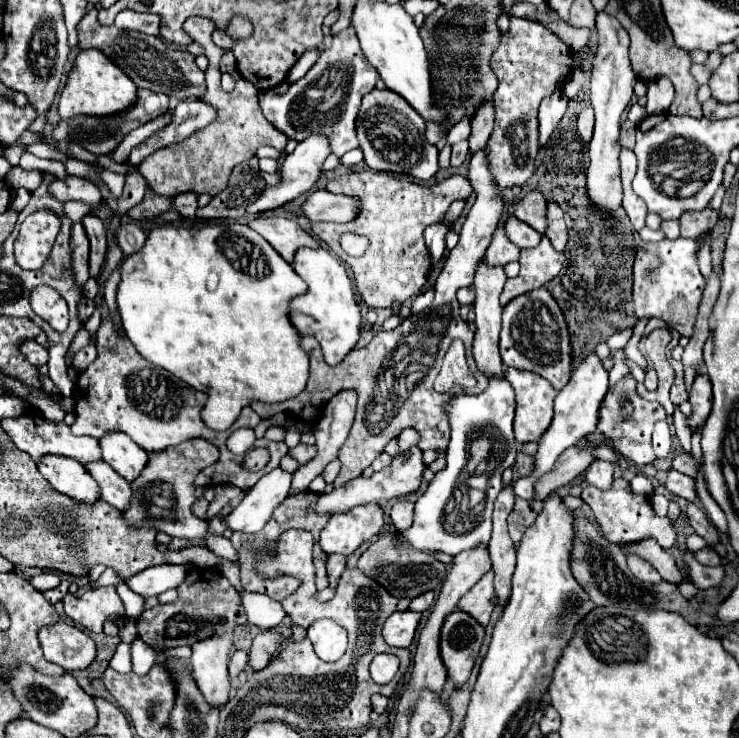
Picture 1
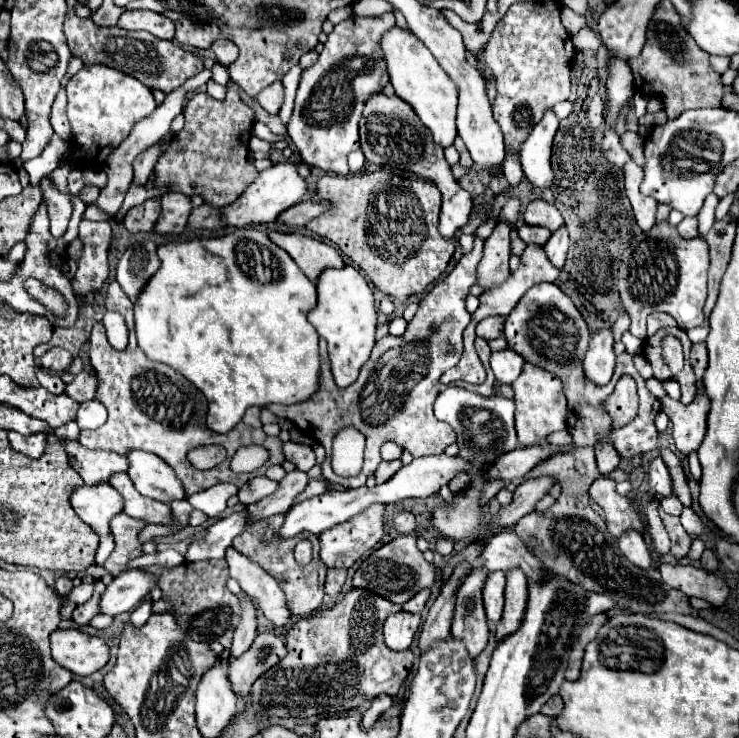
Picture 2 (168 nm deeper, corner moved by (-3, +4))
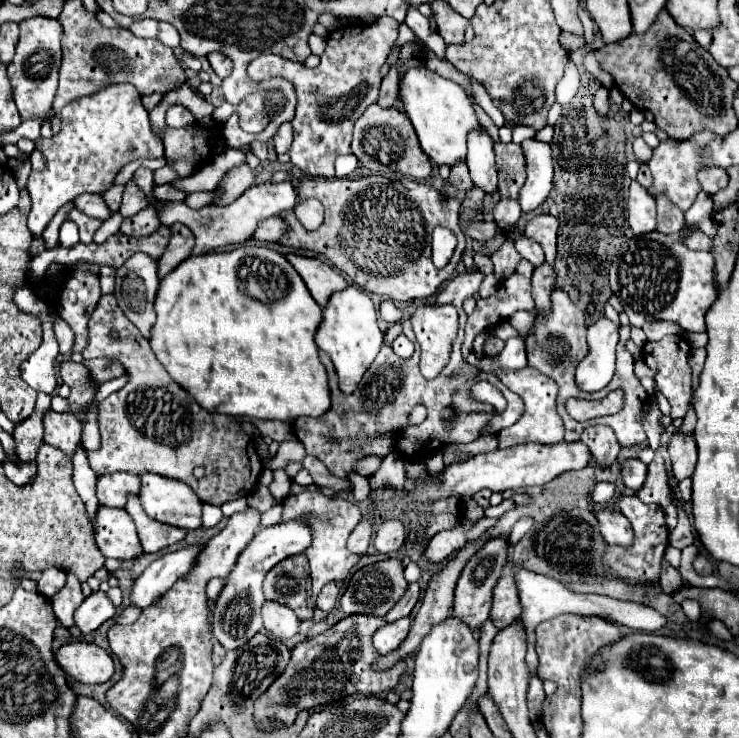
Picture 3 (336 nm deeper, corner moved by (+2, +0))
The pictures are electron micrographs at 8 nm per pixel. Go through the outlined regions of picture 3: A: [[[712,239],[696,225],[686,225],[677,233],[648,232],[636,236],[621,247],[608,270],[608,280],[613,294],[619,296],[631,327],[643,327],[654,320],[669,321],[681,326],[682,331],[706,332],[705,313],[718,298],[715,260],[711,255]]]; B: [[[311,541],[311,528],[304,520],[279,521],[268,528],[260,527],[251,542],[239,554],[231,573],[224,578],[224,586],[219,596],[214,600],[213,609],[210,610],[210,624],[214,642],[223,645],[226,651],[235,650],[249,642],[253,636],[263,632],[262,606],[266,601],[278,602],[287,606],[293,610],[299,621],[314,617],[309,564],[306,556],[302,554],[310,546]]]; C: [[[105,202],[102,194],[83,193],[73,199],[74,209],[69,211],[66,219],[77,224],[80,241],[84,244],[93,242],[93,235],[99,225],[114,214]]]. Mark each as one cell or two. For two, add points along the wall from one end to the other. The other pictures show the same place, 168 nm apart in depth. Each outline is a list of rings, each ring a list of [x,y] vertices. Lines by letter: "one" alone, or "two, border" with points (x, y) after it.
A: two, border (696, 230), (689, 231), (682, 240), (692, 249), (705, 250), (710, 253)
B: two, border (301, 554), (297, 553), (285, 557), (264, 576), (261, 588), (265, 601)
C: two, border (74, 209), (82, 211), (101, 223)

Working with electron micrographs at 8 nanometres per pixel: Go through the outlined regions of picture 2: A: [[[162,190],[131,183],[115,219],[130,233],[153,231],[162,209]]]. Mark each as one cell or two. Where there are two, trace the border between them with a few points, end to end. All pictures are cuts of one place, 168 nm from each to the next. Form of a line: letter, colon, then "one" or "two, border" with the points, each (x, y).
A: two, border (160, 197), (155, 196), (145, 199), (131, 207), (124, 214), (121, 222)

